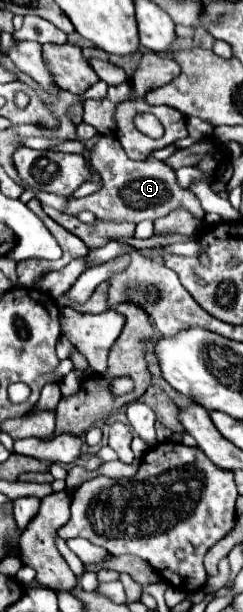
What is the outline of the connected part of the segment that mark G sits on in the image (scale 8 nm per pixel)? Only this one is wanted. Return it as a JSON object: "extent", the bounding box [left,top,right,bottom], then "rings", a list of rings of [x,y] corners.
{"extent":[68,133,206,223],"rings":[[[112,133],[102,135],[98,143],[90,149],[88,155],[90,169],[96,171],[102,179],[102,187],[82,199],[70,199],[68,201],[68,213],[78,215],[80,211],[92,211],[100,219],[112,219],[112,221],[132,221],[140,223],[144,219],[160,219],[166,217],[172,209],[184,207],[192,211],[194,217],[202,219],[206,211],[200,207],[200,201],[192,195],[190,189],[182,189],[176,183],[176,175],[166,163],[156,161],[156,159],[146,159],[146,161],[132,161],[122,145],[114,139]]]}

